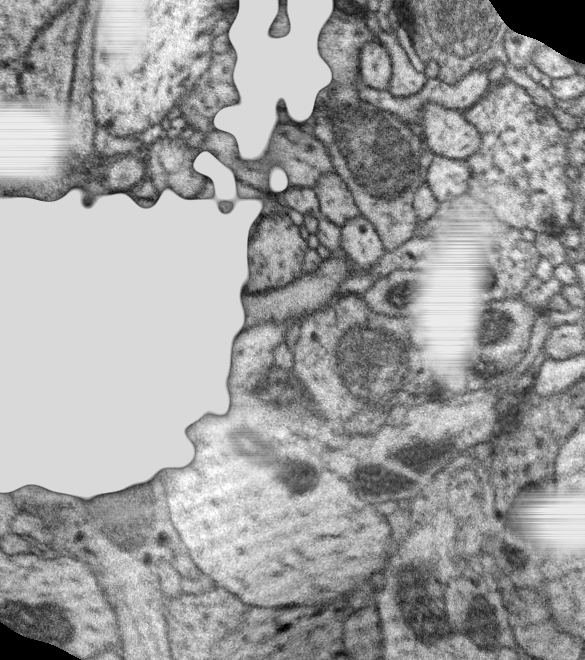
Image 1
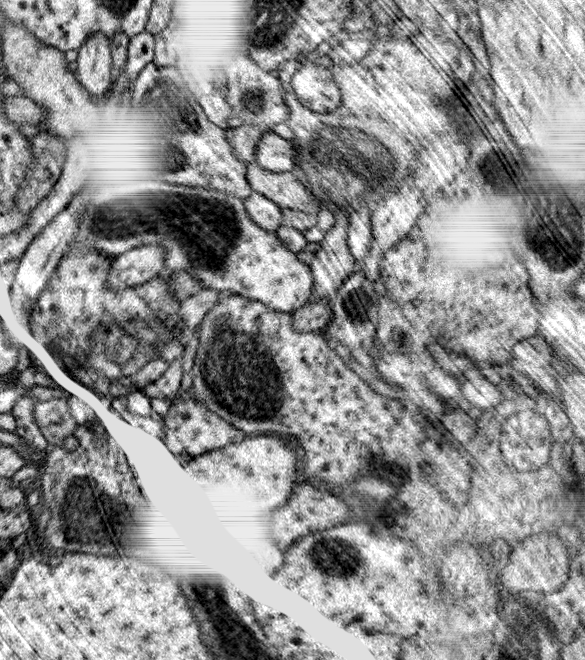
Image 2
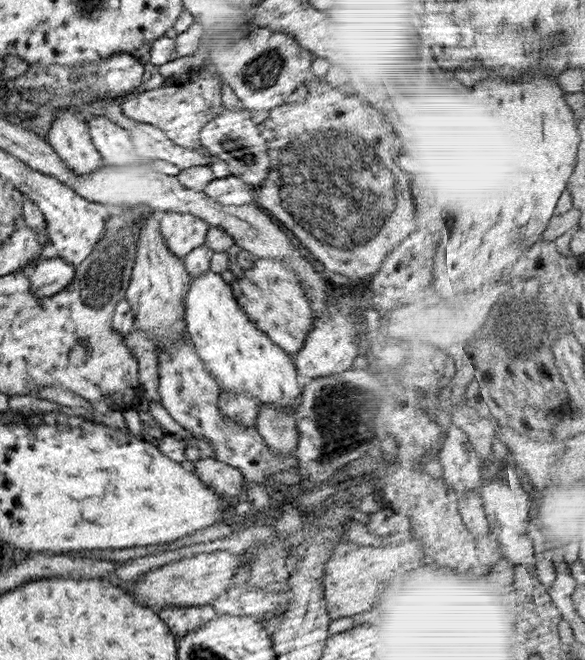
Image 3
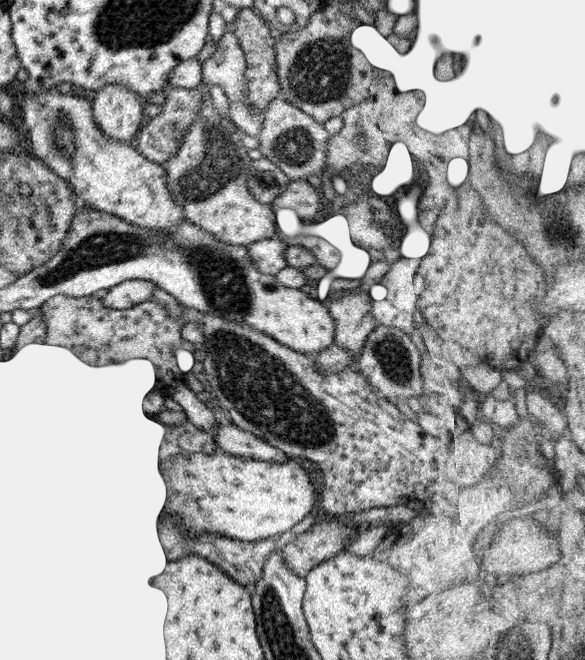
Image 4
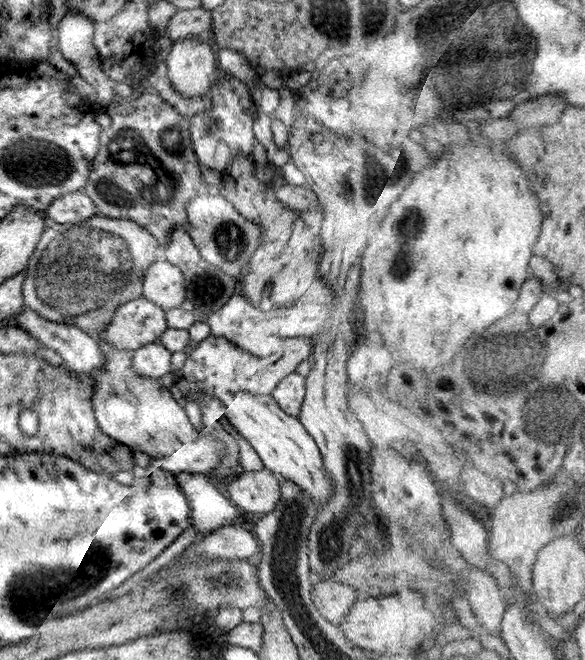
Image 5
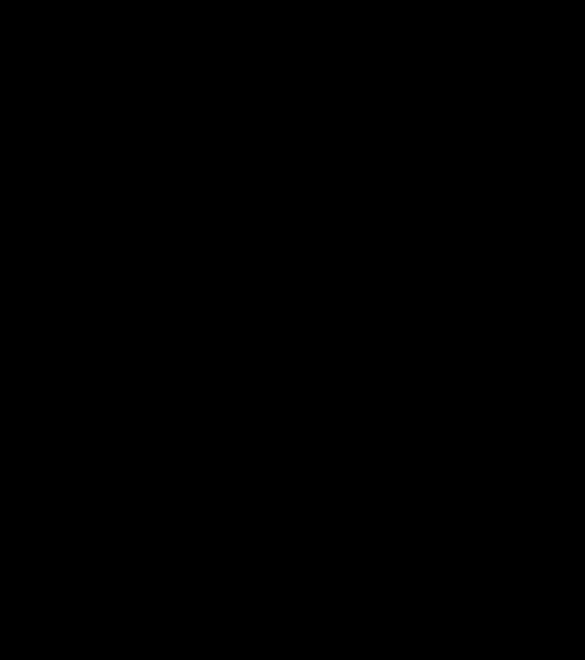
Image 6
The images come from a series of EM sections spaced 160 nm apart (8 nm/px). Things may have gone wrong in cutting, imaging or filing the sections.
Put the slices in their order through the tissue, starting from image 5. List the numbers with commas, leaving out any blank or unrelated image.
5, 1, 3, 4, 2

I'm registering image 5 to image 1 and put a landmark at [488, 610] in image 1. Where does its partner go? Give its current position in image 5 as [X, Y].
[434, 9]

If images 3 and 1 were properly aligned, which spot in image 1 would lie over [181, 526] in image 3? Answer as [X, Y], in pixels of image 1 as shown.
[97, 118]

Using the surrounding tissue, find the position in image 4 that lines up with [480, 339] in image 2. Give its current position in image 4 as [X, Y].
[497, 342]

